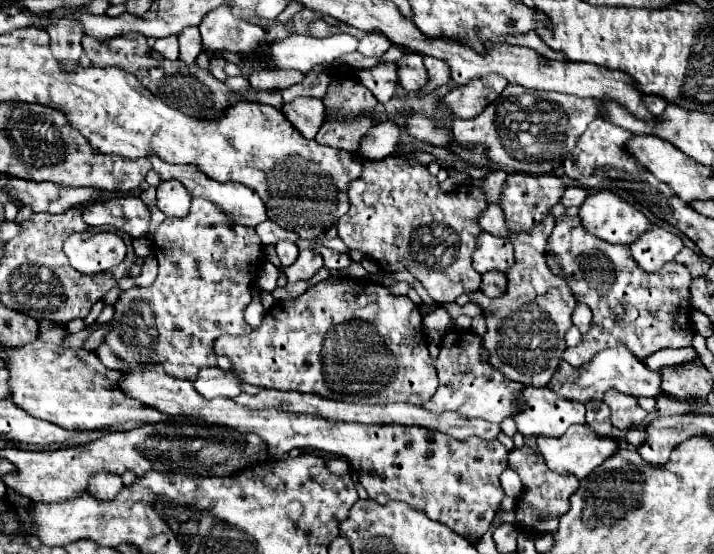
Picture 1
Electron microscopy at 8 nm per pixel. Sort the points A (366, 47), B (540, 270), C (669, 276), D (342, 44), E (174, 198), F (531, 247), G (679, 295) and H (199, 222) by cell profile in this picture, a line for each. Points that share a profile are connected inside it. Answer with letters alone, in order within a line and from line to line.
A
B F
C G
D
E
H

